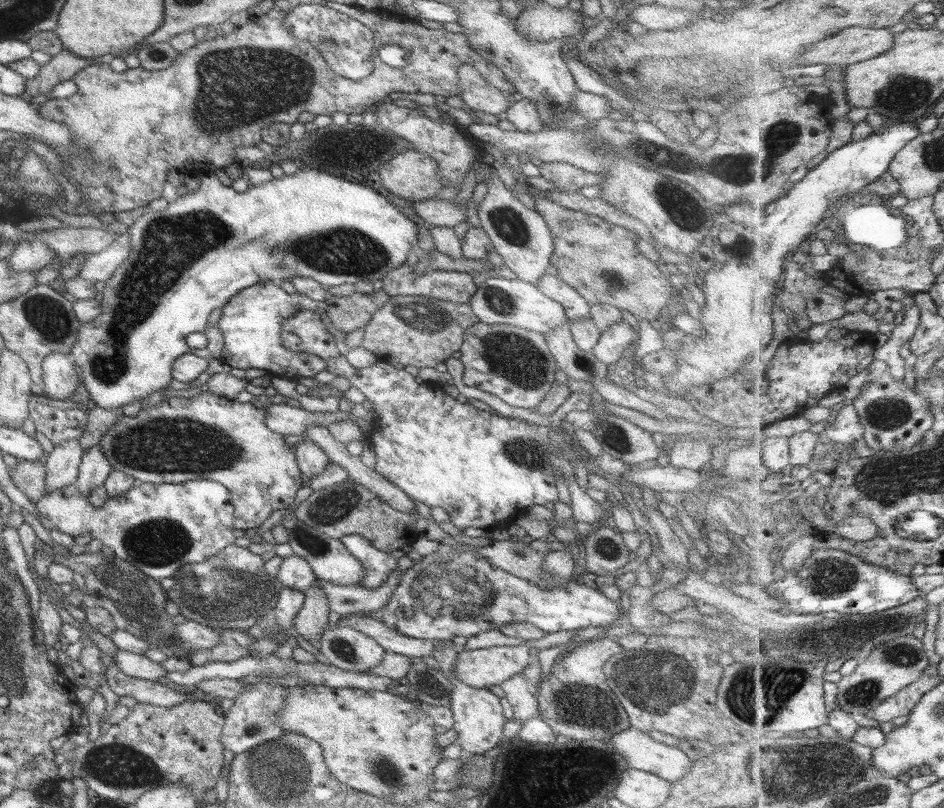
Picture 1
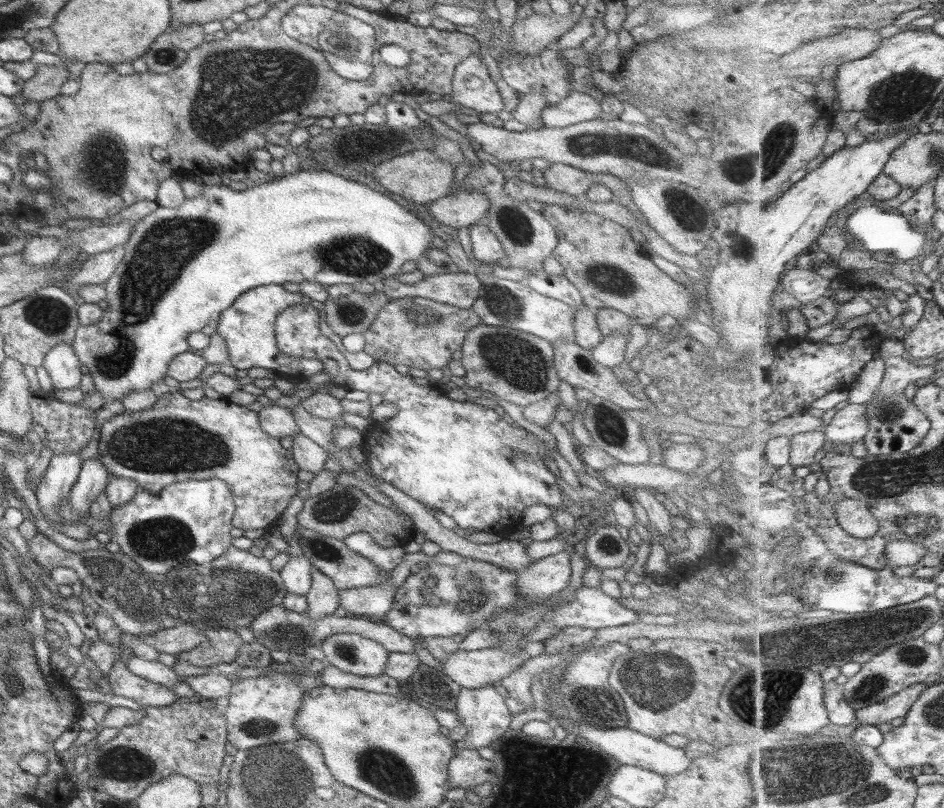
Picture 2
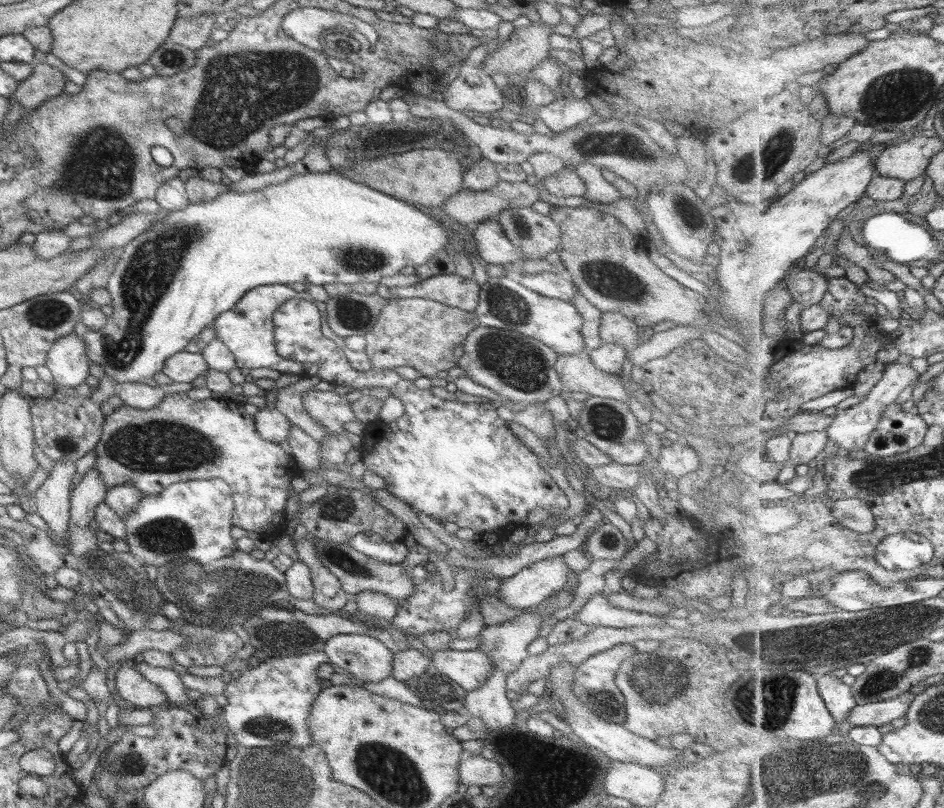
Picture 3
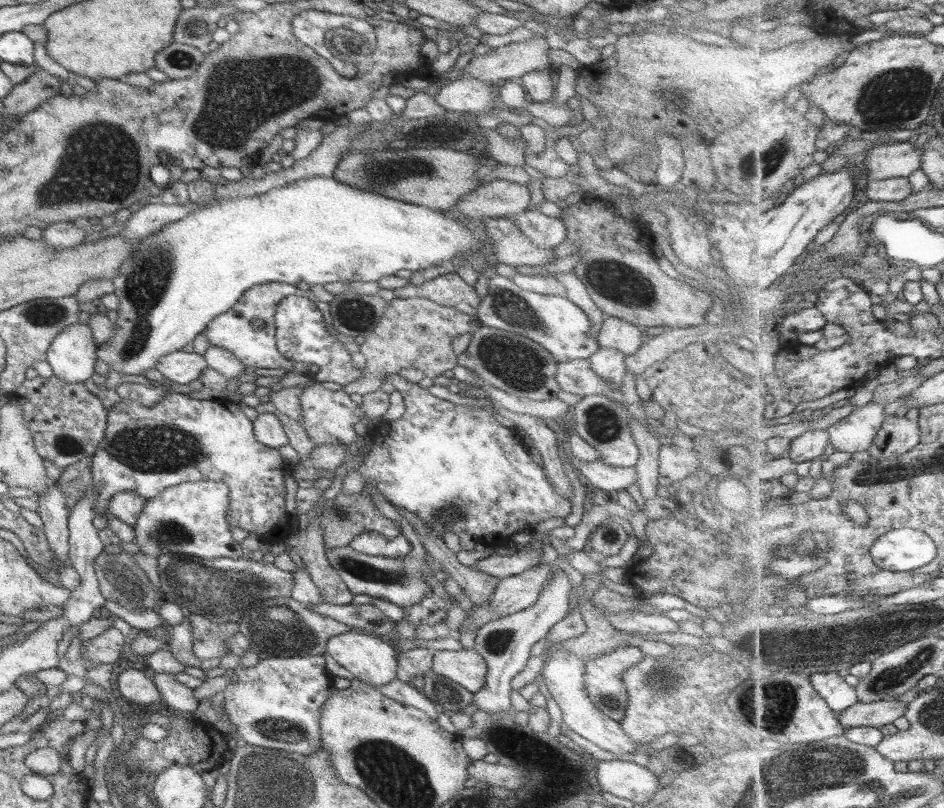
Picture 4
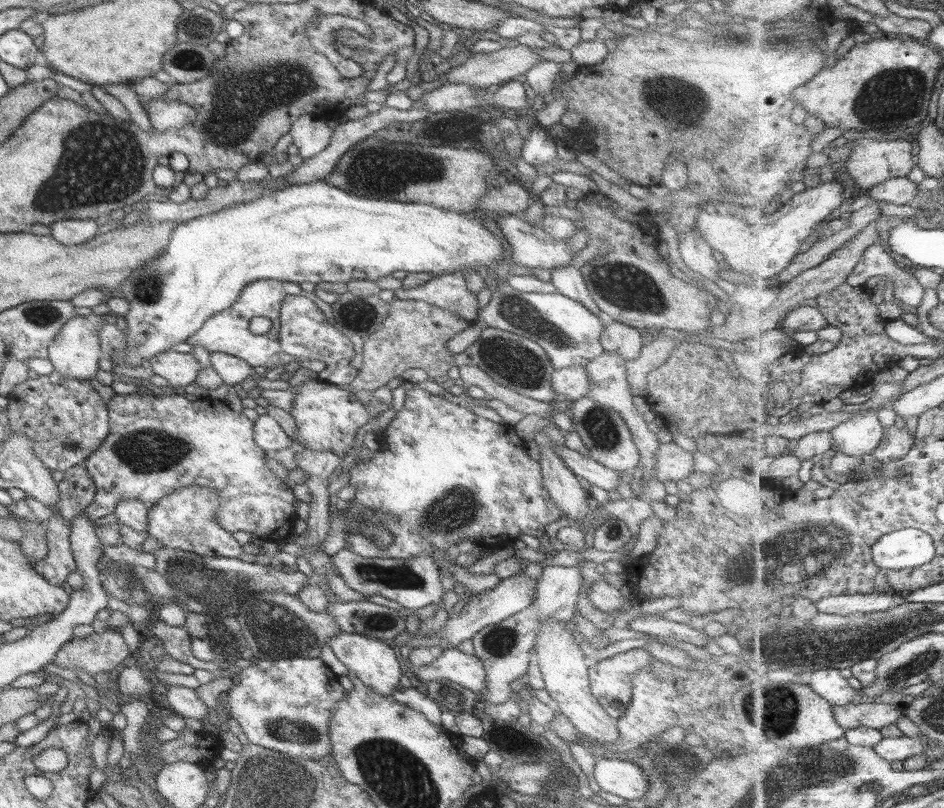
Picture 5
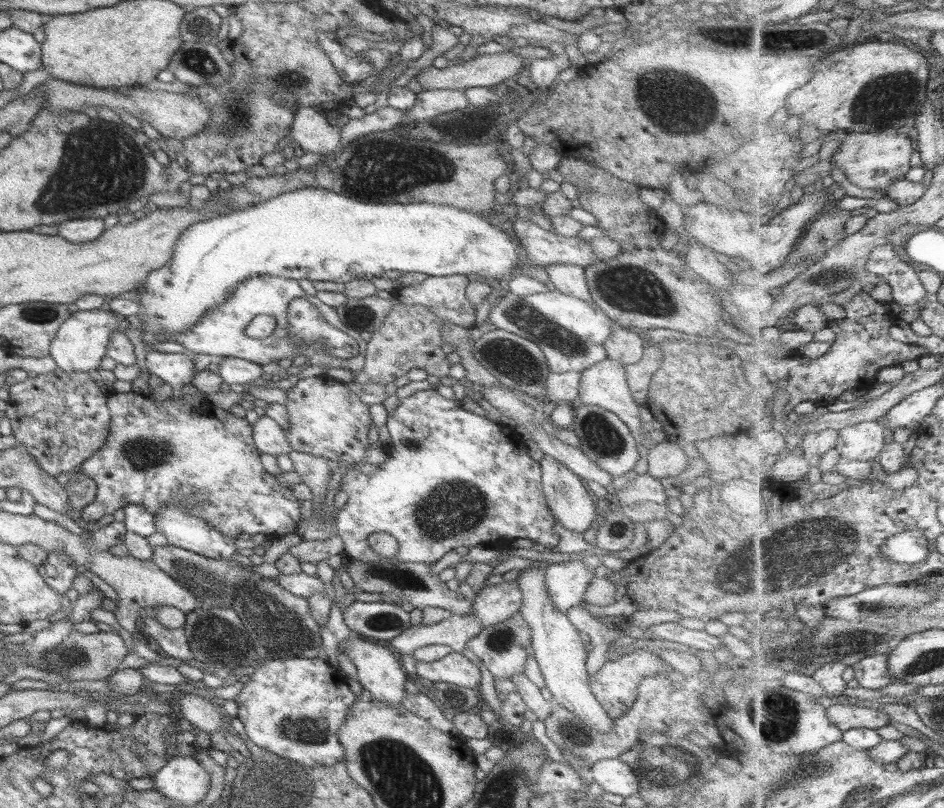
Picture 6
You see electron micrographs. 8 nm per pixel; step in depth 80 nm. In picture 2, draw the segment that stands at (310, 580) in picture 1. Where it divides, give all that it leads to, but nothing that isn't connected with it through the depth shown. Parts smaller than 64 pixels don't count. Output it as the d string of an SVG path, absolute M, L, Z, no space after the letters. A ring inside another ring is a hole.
M302 555L289 557L278 575L286 593L304 596L309 591L311 564Z

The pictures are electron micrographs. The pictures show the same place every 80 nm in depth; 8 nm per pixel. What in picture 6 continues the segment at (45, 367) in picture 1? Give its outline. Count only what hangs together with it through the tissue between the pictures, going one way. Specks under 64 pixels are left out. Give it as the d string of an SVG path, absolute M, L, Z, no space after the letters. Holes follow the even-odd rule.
M100 309L75 311L71 313L55 331L49 344L48 356L53 358L56 367L63 372L93 372L99 367L99 361L105 356L105 347L109 337L121 329L123 320L116 314Z

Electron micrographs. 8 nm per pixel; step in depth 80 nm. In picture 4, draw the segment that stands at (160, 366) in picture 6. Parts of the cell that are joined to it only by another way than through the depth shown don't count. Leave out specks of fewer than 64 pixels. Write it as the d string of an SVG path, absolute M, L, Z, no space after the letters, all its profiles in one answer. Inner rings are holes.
M171 352L159 357L155 370L170 380L173 385L189 384L197 379L206 367L204 358L193 352Z

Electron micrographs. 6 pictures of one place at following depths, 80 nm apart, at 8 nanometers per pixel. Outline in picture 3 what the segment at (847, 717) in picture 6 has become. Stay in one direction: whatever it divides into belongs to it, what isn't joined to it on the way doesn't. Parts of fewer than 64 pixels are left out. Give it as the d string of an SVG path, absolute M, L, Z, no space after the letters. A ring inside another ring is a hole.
M907 692L899 697L880 701L871 702L866 705L857 705L851 710L848 719L849 724L855 726L885 726L891 724L897 718L906 716L914 700L913 694Z

